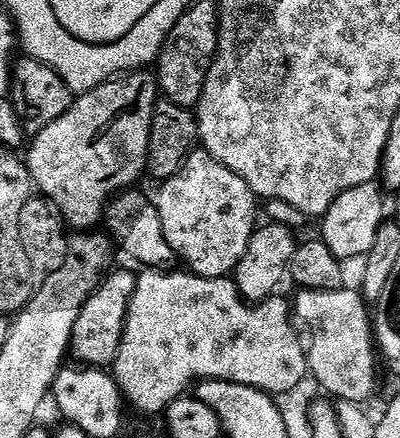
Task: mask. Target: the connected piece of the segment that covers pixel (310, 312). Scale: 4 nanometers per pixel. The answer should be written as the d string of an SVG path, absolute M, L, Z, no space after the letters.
M299 289L297 293L292 298L293 317L314 330L314 339L308 342L308 370L312 378L331 394L327 394L331 399L366 404L378 386L378 366L380 370L372 314L366 299L361 293L344 289Z

